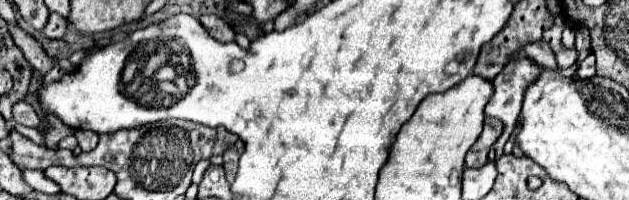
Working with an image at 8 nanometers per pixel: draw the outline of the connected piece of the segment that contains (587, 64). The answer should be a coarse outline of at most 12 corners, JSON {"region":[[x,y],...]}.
{"region":[[593,52],[581,62],[579,76],[595,76],[595,56]]}

